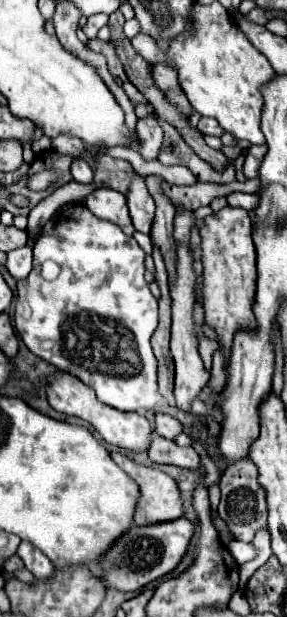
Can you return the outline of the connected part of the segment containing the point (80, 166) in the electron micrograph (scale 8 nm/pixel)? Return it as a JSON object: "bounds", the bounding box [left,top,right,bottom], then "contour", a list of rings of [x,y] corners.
{"bounds":[72,159,94,183],"contour":[[[76,159],[72,163],[72,177],[74,177],[74,181],[90,183],[92,177],[94,177],[94,173],[92,173],[92,167],[84,159]]]}

